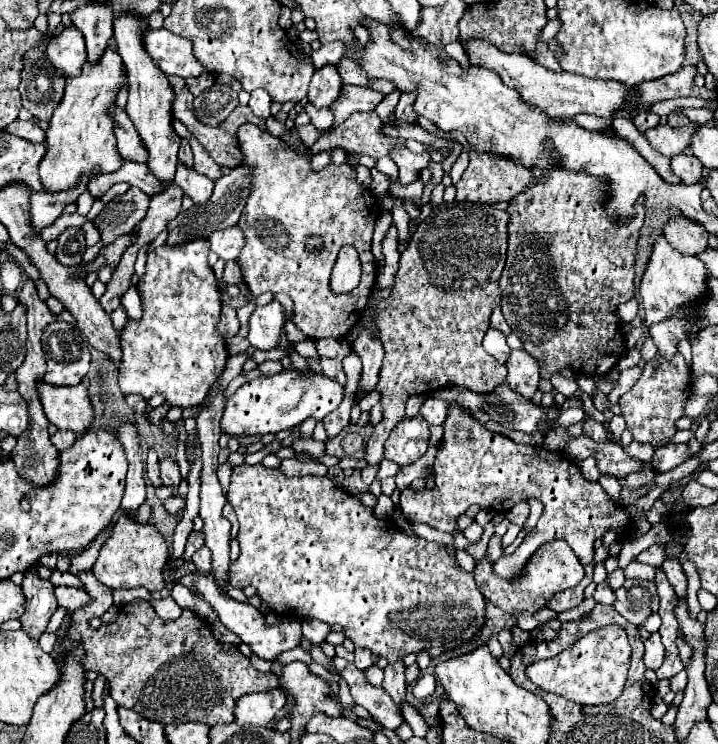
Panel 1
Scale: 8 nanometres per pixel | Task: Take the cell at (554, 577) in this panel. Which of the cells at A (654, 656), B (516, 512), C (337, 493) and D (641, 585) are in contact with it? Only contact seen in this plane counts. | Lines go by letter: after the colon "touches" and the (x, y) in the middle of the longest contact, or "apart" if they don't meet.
A: apart
B: apart
C: touches (476, 586)
D: apart

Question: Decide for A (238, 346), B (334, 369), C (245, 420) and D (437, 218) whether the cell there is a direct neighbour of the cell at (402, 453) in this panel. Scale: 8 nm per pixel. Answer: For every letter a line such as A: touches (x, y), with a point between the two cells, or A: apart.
A: apart
B: apart
C: apart
D: touches (389, 434)

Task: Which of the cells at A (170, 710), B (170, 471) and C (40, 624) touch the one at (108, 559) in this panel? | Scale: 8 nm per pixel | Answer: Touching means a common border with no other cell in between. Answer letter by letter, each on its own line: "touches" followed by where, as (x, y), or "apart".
A: touches (100, 581)
B: apart
C: apart

